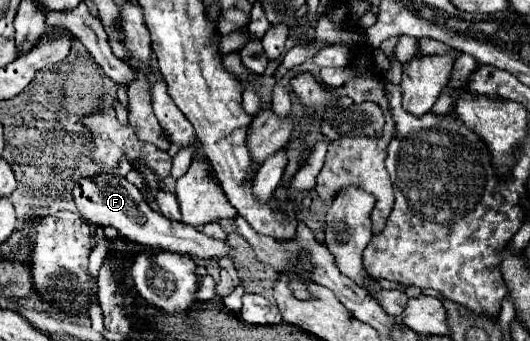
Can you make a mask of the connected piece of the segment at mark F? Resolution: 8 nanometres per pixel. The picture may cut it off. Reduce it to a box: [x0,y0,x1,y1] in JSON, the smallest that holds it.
[73,178,231,260]

